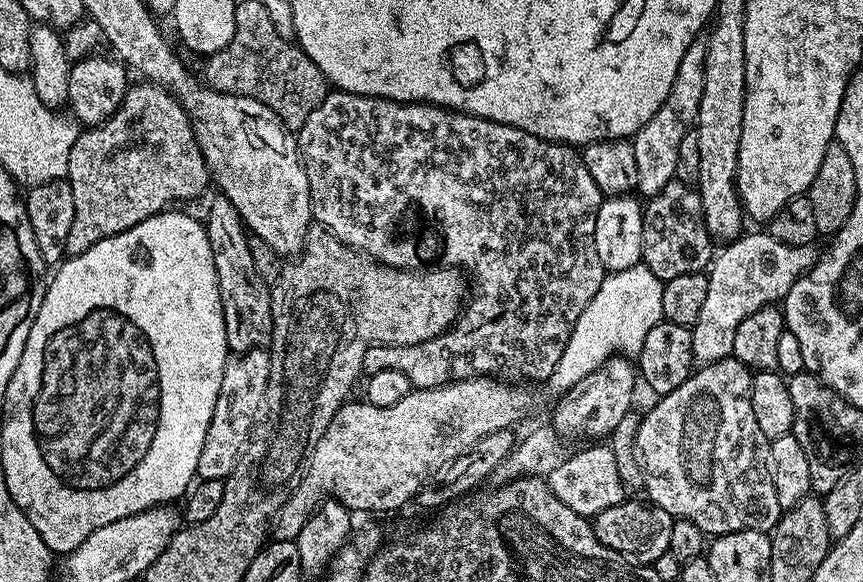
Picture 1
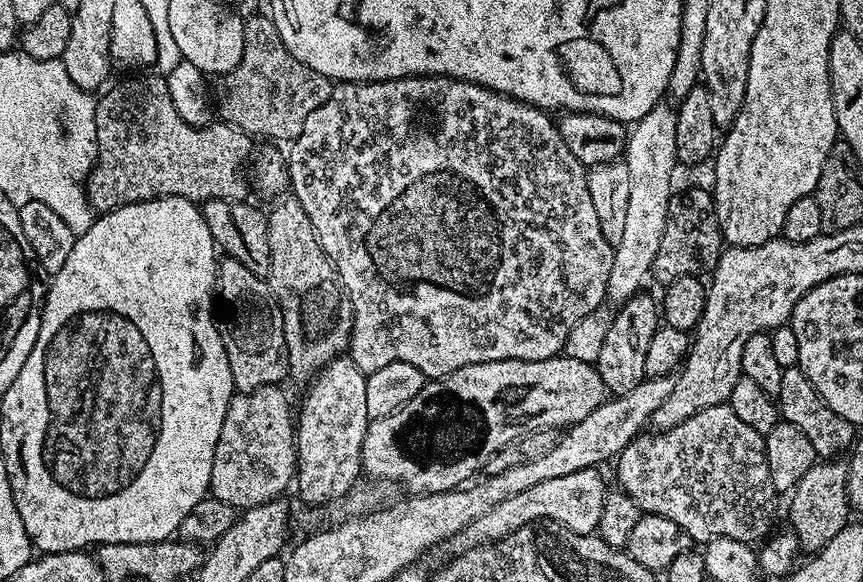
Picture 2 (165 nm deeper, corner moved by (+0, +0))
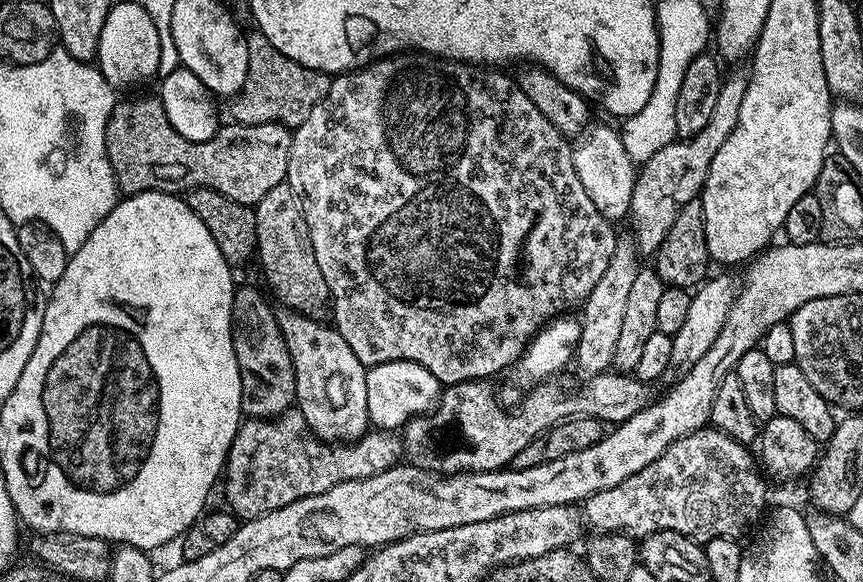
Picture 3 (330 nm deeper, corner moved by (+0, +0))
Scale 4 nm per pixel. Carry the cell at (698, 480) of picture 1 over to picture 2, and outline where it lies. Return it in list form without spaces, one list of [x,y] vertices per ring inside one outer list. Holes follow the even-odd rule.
[[[727,404],[710,406],[686,418],[686,422],[678,422],[678,426],[652,434],[656,436],[648,435],[631,440],[614,461],[619,487],[638,502],[641,513],[678,522],[682,531],[696,542],[734,538],[752,544],[763,541],[773,531],[772,515],[776,512],[778,493],[770,482],[764,436],[746,426]]]

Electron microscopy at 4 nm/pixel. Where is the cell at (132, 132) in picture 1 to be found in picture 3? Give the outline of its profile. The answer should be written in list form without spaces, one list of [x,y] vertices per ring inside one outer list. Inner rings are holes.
[[[159,99],[117,103],[106,138],[117,189],[124,194],[187,194],[193,188],[208,187],[236,203],[254,206],[274,186],[287,181],[293,129],[285,124],[229,123],[209,141],[192,142],[172,128]]]

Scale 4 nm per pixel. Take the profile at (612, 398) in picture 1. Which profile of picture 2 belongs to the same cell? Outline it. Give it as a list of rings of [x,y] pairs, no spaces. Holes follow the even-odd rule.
[[[637,294],[631,296],[615,309],[616,317],[611,317],[606,338],[602,338],[602,351],[596,359],[596,369],[602,378],[605,389],[612,396],[630,394],[634,386],[646,379],[646,350],[650,347],[650,338],[654,338],[657,328],[661,327],[662,316],[658,311],[658,300],[652,296]]]

